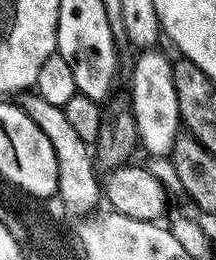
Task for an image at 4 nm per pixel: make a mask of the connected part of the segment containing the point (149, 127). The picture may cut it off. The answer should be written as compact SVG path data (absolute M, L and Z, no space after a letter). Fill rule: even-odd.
M144 50L139 53L136 65L132 68L132 100L130 107L136 123L136 135L141 149L148 151L149 157L172 155L177 136L181 135L182 125L178 110L178 94L174 90L172 77L173 61L167 60L160 50Z

